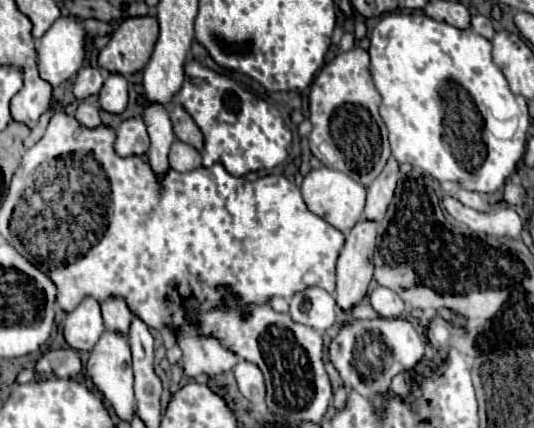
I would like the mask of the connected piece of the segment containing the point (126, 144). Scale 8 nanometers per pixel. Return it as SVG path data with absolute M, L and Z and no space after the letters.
M142 118L124 120L116 130L116 152L120 156L142 156L148 152L148 132Z

